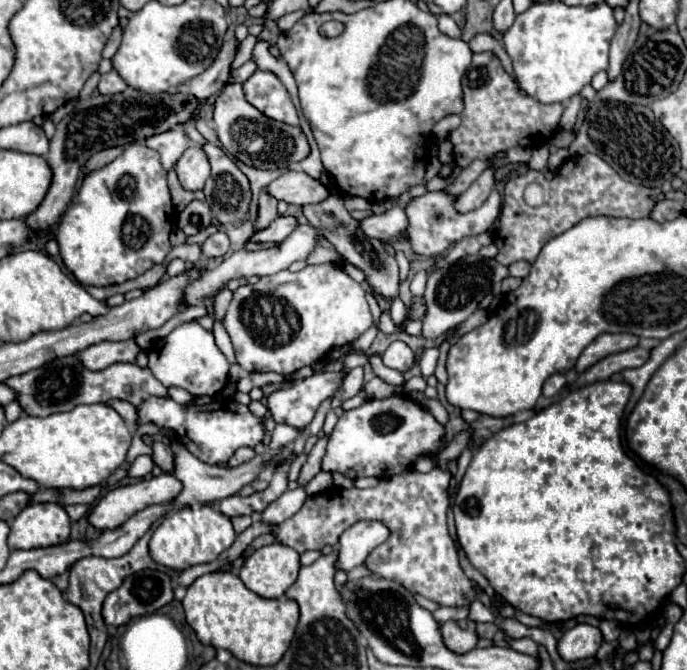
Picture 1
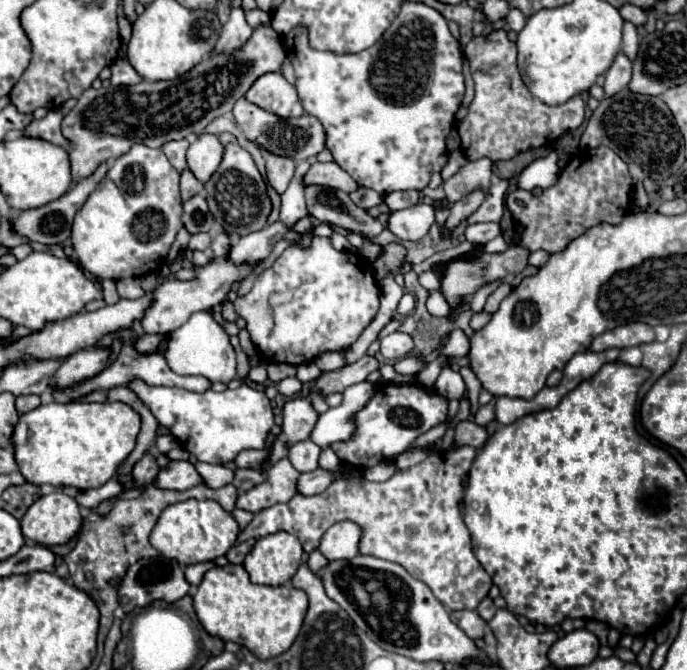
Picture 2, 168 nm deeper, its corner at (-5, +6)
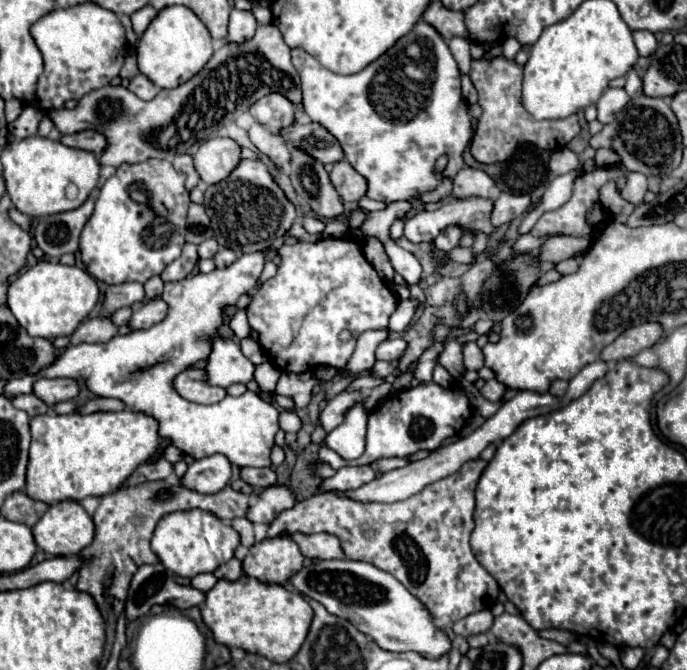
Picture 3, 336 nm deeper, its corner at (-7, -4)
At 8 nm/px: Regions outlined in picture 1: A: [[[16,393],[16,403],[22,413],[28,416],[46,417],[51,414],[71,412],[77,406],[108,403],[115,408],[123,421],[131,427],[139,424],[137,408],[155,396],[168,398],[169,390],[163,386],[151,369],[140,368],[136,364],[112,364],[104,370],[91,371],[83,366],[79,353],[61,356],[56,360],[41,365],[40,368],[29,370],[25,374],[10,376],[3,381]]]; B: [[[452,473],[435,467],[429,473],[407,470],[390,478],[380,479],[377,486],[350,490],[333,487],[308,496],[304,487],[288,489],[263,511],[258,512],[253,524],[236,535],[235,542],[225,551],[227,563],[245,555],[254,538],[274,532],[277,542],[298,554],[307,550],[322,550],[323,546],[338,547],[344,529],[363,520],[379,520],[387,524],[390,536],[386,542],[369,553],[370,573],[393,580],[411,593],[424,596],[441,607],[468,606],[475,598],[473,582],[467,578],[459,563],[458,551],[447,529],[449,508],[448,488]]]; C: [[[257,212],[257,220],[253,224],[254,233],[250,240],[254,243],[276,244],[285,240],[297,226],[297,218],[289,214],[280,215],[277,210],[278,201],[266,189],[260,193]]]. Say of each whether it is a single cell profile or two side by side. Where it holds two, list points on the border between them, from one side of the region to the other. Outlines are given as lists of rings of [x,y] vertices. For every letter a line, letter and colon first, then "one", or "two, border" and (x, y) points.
A: two, border (108, 403), (112, 399), (129, 401), (136, 408)
B: two, border (308, 496), (295, 513), (280, 523), (269, 525), (256, 517)
C: two, border (279, 214), (264, 229), (254, 232)

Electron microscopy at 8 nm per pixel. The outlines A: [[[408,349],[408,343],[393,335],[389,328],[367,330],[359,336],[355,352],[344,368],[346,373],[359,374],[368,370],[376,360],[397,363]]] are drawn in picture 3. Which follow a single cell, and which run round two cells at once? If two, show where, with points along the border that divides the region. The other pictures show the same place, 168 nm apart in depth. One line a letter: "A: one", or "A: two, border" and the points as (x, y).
A: two, border (392, 335), (387, 337), (377, 347), (374, 353), (376, 359)

